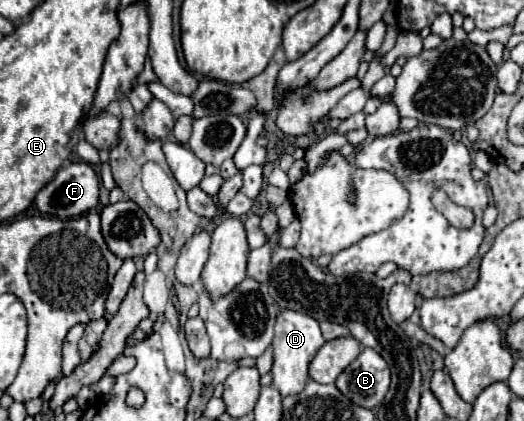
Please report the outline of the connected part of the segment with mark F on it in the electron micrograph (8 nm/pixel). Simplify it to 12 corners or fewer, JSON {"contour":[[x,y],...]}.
{"contour":[[89,163],[59,169],[35,197],[43,215],[61,221],[99,201]]}

